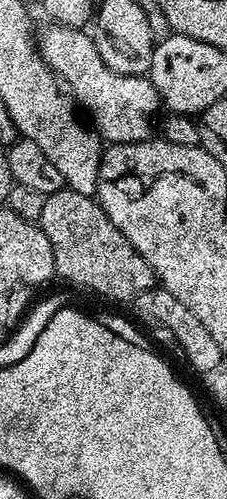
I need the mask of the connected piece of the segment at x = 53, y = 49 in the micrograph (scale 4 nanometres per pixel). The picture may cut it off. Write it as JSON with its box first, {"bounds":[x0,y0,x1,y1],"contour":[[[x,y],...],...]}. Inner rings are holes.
{"bounds":[38,23,162,144],"contour":[[[54,23],[47,27],[38,36],[40,57],[67,85],[75,103],[92,115],[95,131],[108,144],[137,144],[139,140],[149,139],[153,135],[152,119],[156,111],[161,111],[162,105],[158,90],[154,90],[147,75],[127,76],[110,70],[110,66],[102,62],[102,54],[98,54],[98,46],[87,31],[63,28],[61,24]]]}

